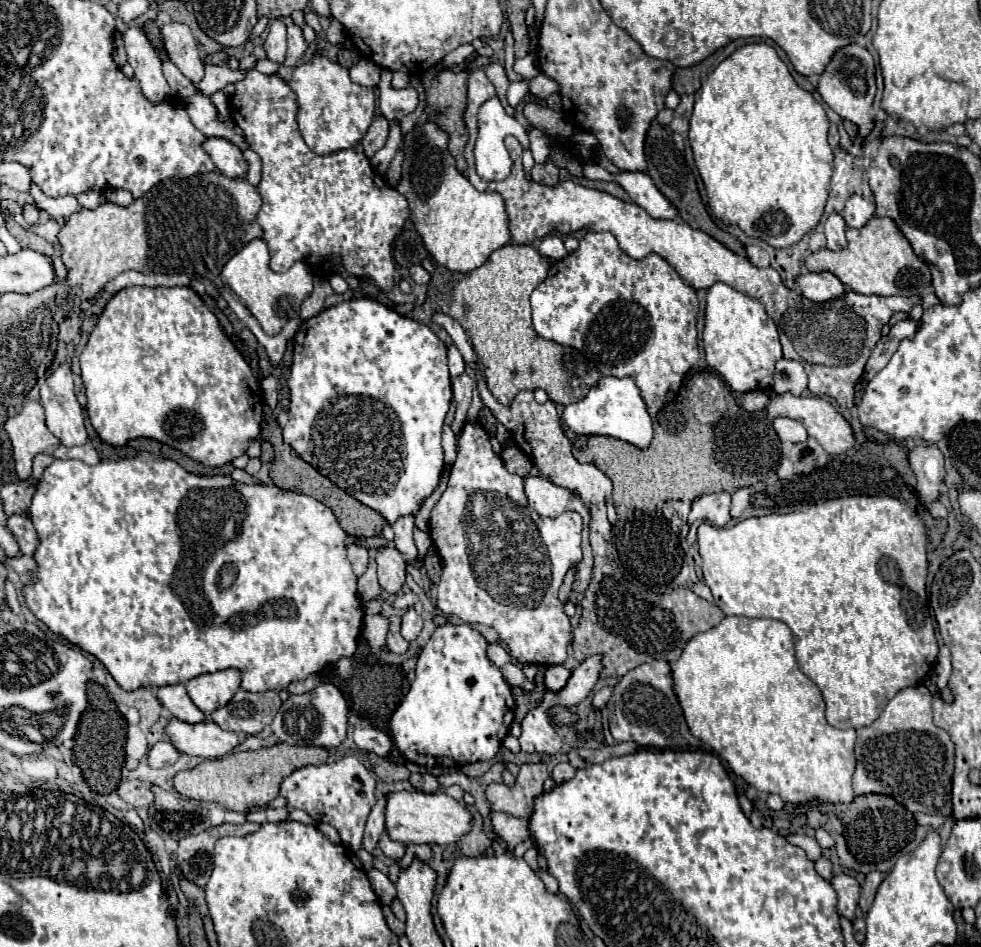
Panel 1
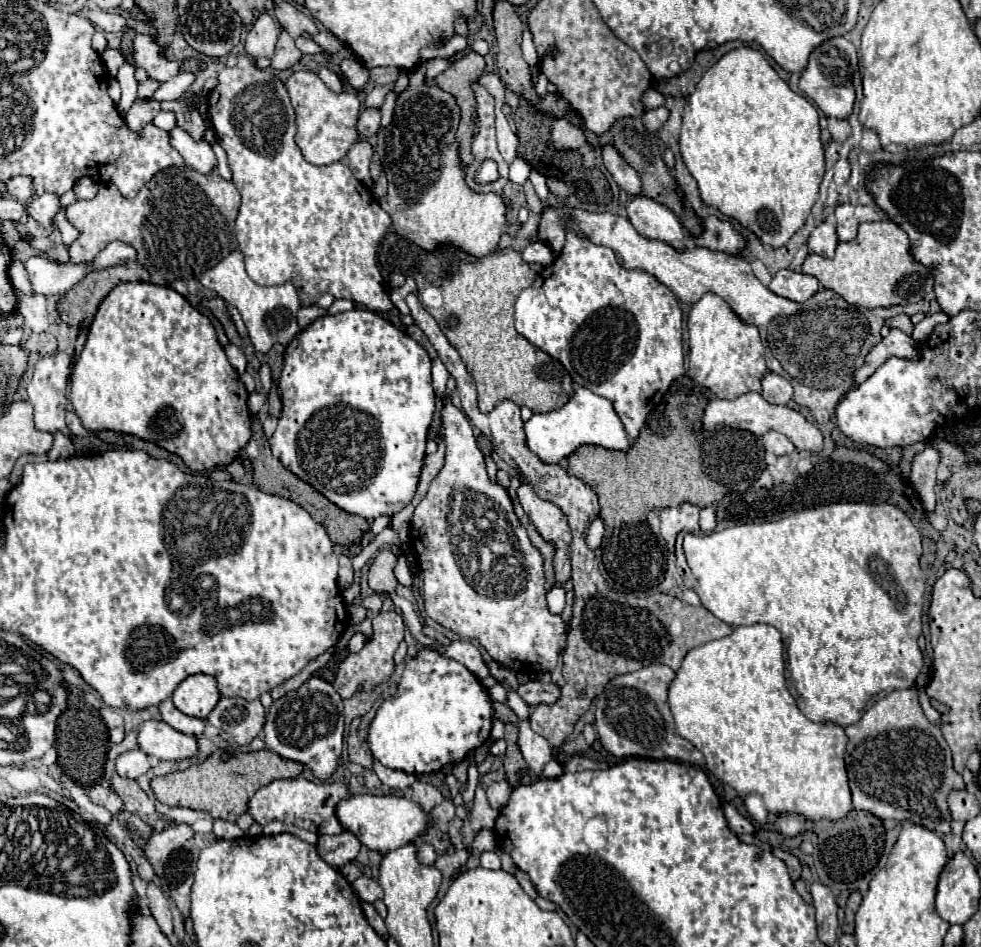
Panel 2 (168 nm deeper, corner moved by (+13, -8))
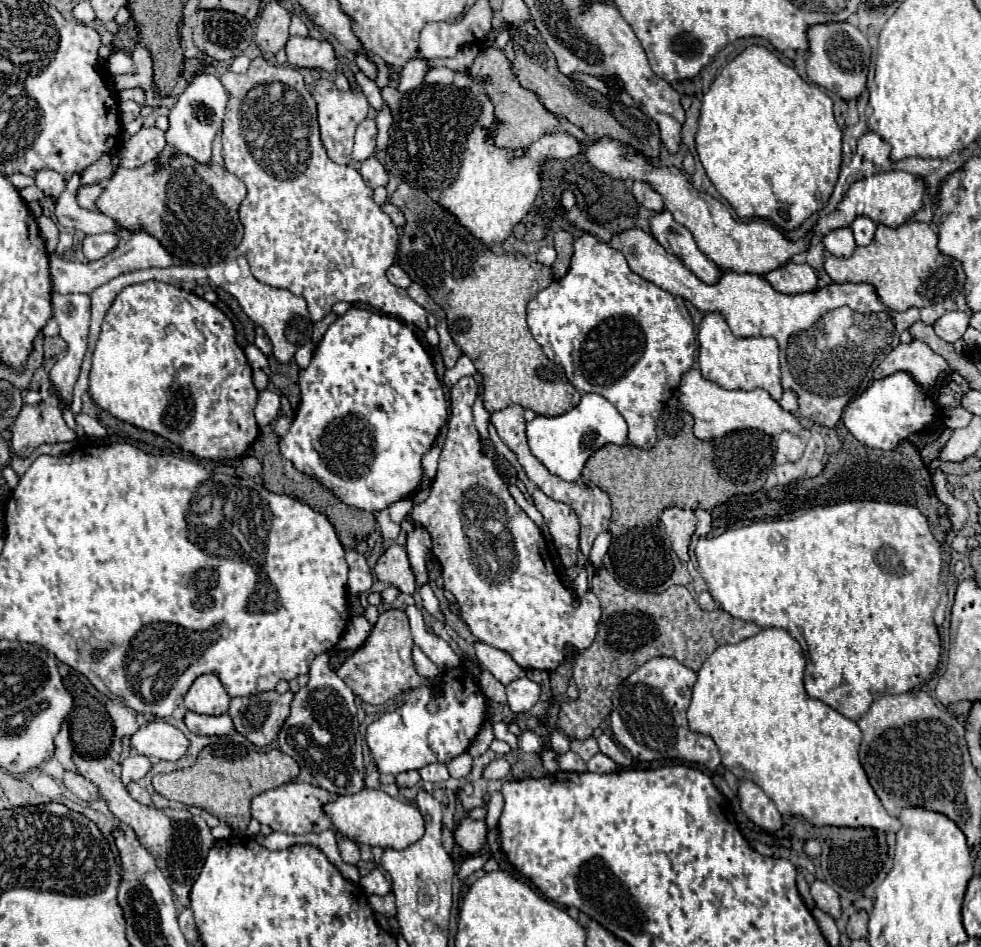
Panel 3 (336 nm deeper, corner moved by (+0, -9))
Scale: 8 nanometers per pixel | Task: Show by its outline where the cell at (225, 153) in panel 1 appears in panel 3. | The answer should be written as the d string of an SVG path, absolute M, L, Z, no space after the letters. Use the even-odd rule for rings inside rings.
M212 74L194 76L168 116L170 128L166 132L166 142L172 144L178 152L192 156L196 162L208 164L212 158L212 140L216 136L216 130L222 126L226 102L228 94L216 76Z

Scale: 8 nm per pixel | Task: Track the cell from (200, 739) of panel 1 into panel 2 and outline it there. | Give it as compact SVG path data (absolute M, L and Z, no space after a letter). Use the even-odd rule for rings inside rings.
M143 721L137 733L137 743L141 751L155 755L161 761L187 759L197 753L195 737L175 731L165 721Z

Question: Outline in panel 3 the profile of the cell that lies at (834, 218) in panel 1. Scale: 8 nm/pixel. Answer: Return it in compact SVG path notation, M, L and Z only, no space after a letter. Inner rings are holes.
M848 226L844 228L836 228L836 230L830 230L826 236L824 236L824 248L834 254L834 256L840 256L840 258L848 258L856 244L854 244L854 236L852 236L852 230Z

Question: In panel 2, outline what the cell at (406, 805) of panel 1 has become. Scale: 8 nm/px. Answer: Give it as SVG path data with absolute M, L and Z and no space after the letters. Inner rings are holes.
M351 795L349 799L341 799L335 807L335 815L343 829L351 831L359 837L361 845L369 847L371 851L387 853L397 847L403 847L417 839L429 823L427 813L413 801L395 795Z

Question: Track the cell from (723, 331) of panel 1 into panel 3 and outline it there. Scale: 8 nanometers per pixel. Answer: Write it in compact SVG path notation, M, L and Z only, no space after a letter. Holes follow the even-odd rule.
M708 312L698 328L700 356L698 366L706 380L716 382L724 390L754 390L764 388L774 400L780 400L780 364L778 364L778 344L774 338L738 338L730 332L724 316L720 312Z

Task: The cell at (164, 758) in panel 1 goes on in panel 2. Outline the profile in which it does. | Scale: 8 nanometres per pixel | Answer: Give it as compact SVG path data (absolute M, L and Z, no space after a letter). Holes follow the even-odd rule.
M141 749L135 751L125 751L115 759L115 769L121 777L129 777L129 779L137 779L143 773L147 773L151 769L147 755Z

